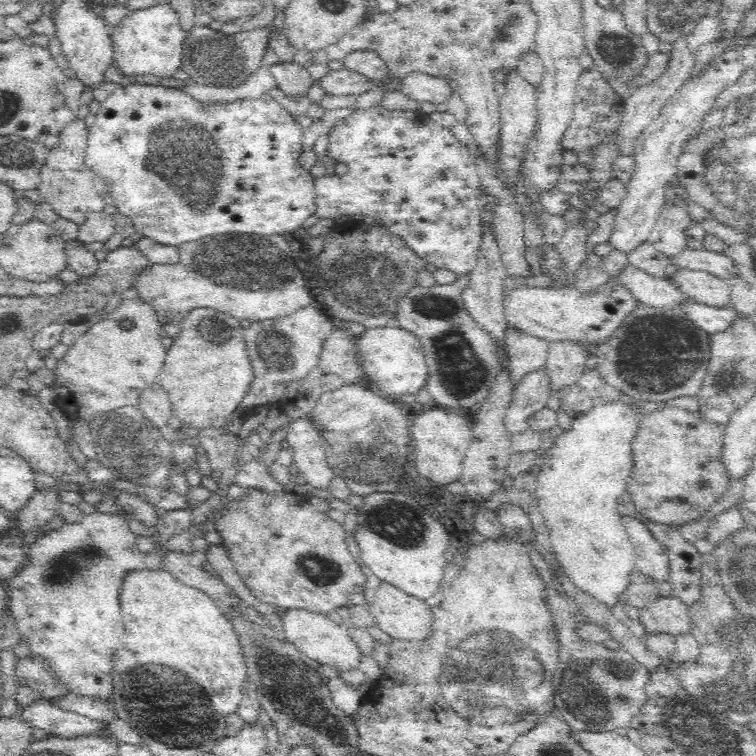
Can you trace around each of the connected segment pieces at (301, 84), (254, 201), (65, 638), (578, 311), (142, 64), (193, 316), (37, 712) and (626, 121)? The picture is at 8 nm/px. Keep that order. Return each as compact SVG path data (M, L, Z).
M293 60L272 64L269 71L275 76L277 87L292 98L306 95L314 81L307 67Z
M131 82L127 86L118 86L101 102L95 114L95 120L89 127L88 138L86 138L84 165L104 181L109 194L109 202L116 206L118 213L131 221L135 232L140 232L142 236L148 237L161 245L177 247L185 242L194 242L201 238L222 233L254 233L260 236L294 236L296 234L298 236L306 218L310 218L317 211L317 190L315 178L310 174L310 170L304 168L298 160L298 156L302 152L304 130L294 120L294 117L272 98L269 92L264 92L258 98L244 98L232 100L232 102L202 102L184 92L182 88Z
M122 506L121 513L104 513L94 511L92 514L84 514L78 522L64 523L56 530L50 531L47 535L42 535L35 543L32 543L31 557L28 566L23 571L18 572L14 578L8 581L8 613L12 614L16 620L16 628L23 636L26 636L31 643L31 652L35 654L47 655L51 661L51 665L55 667L55 671L63 682L71 687L71 692L81 695L91 695L96 701L104 701L111 696L112 692L112 650L116 650L116 642L120 642L120 604L118 604L118 594L120 594L120 578L124 578L124 574L128 570L138 568L144 569L144 555L139 550L140 543L136 534L130 530L130 522L128 518L135 518L135 514L131 510L125 510Z
M614 281L604 285L599 293L580 295L572 287L519 286L504 292L503 316L509 328L521 334L542 338L549 343L572 339L596 343L610 337L621 326L624 318L638 306L637 300L626 287Z
M169 2L153 3L142 10L129 11L116 26L110 28L110 36L112 65L118 66L118 70L128 77L143 74L172 77L182 65L183 48L188 37Z
M200 309L188 311L188 315L181 322L180 334L172 342L166 354L166 362L162 364L164 368L161 367L157 377L162 388L170 394L172 410L180 418L182 426L197 429L222 428L226 418L234 410L238 410L238 404L250 390L254 374L248 350L244 348L244 344L216 346L198 334L198 332L212 332L214 336L214 330L243 330L243 328L236 318L222 312Z
M38 700L29 706L17 706L17 708L20 712L10 716L10 718L18 719L20 723L24 723L30 728L42 728L50 735L74 738L78 734L110 733L106 726L98 725L94 719L60 709L60 707L51 705L48 701Z
M684 31L676 38L671 40L672 49L668 52L668 66L666 70L656 79L647 84L645 87L640 87L632 92L631 96L626 98L623 106L622 120L618 131L621 137L621 149L624 158L631 159L633 154L633 146L635 138L638 137L646 127L649 126L653 118L656 118L660 108L664 106L664 102L676 92L677 88L690 75L694 62L696 62L697 50L692 50L688 44L688 31Z

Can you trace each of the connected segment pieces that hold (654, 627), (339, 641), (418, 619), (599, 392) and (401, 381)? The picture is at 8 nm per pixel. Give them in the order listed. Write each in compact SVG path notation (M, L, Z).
M660 597L639 613L645 636L668 633L678 636L691 632L691 616L680 599Z
M288 607L283 613L277 613L277 616L288 642L291 642L308 659L333 666L338 671L354 670L360 666L361 662L358 659L360 651L352 641L348 627L334 616L314 613L300 607Z
M381 581L373 598L374 602L369 606L369 612L374 616L374 625L386 634L394 639L414 641L424 640L430 636L435 616L432 614L432 608L424 600L386 581Z
M595 369L582 370L582 375L572 385L562 386L554 393L560 400L560 407L565 410L571 417L584 414L598 402L610 402L610 400L620 398L621 392L607 384L600 377L600 372Z
M380 326L365 328L354 338L359 360L365 370L367 385L378 388L386 394L416 394L428 380L427 364L421 350L420 340L403 327Z

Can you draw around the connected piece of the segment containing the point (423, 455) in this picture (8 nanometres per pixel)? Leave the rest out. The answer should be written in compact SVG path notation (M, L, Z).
M426 410L412 422L410 434L414 440L414 454L410 460L414 460L414 467L433 484L448 485L461 476L464 458L474 440L471 417L467 412L458 412L462 416L446 410Z

